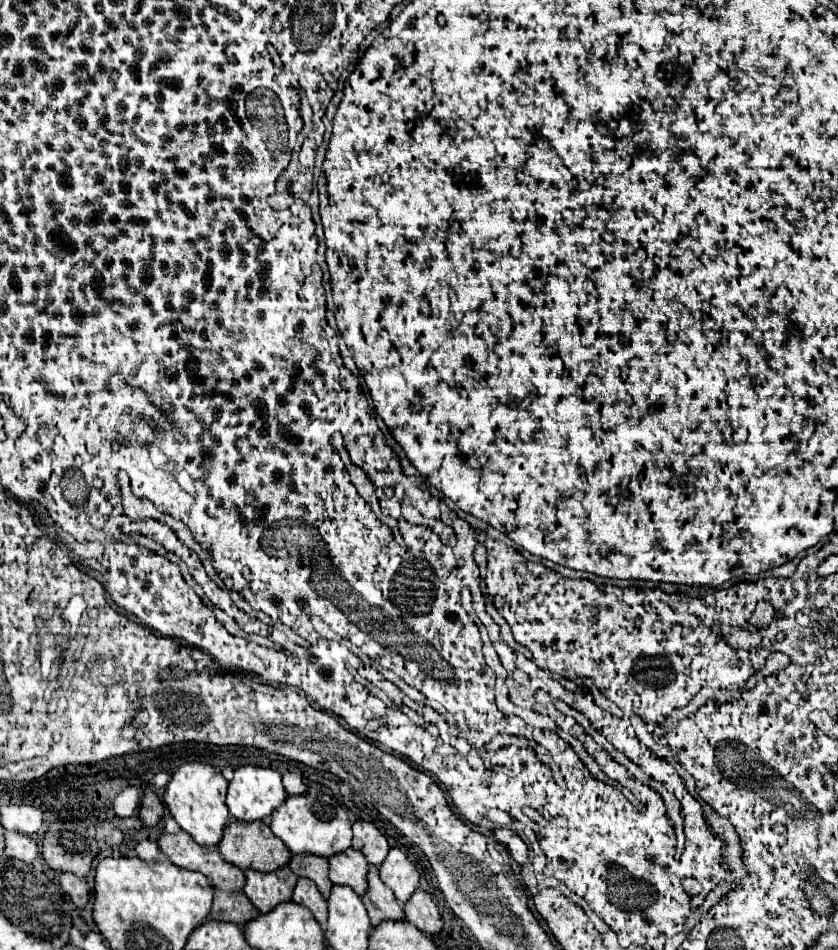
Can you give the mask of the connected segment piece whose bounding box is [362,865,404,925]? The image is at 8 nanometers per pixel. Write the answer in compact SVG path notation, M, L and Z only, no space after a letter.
M368 865L368 889L362 895L362 903L374 925L384 919L404 919L402 903L396 901L394 893L382 883L376 865Z

